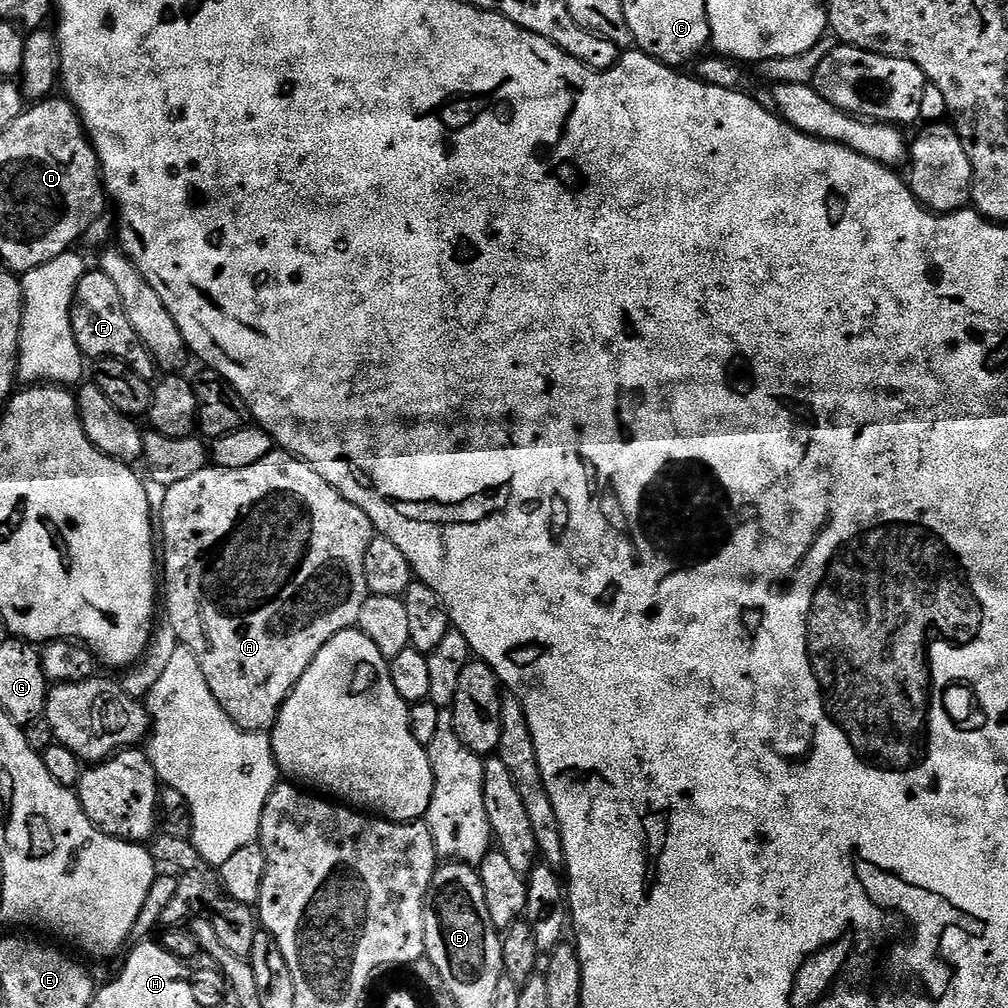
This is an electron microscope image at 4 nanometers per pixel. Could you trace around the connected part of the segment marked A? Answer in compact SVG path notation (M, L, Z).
M273 450L262 462L254 462L254 466L242 466L242 470L226 470L209 466L198 470L191 478L168 485L166 503L158 514L158 532L164 535L162 544L162 608L168 611L167 627L174 630L177 641L186 646L198 658L202 666L202 674L206 674L206 682L210 686L210 694L222 706L225 714L237 724L243 732L271 733L272 727L280 713L281 706L292 693L292 688L302 674L314 662L318 650L330 642L338 633L353 627L362 614L362 606L370 595L366 586L366 550L370 546L374 529L370 518L362 514L354 502L342 498L318 470L314 470L305 460L300 460L290 452Z

